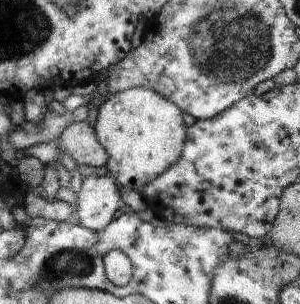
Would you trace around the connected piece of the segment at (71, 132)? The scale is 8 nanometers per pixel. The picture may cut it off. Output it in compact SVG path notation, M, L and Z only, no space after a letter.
M73 121L63 130L58 146L71 155L77 164L103 167L109 161L106 148L99 143L97 133L87 122Z

